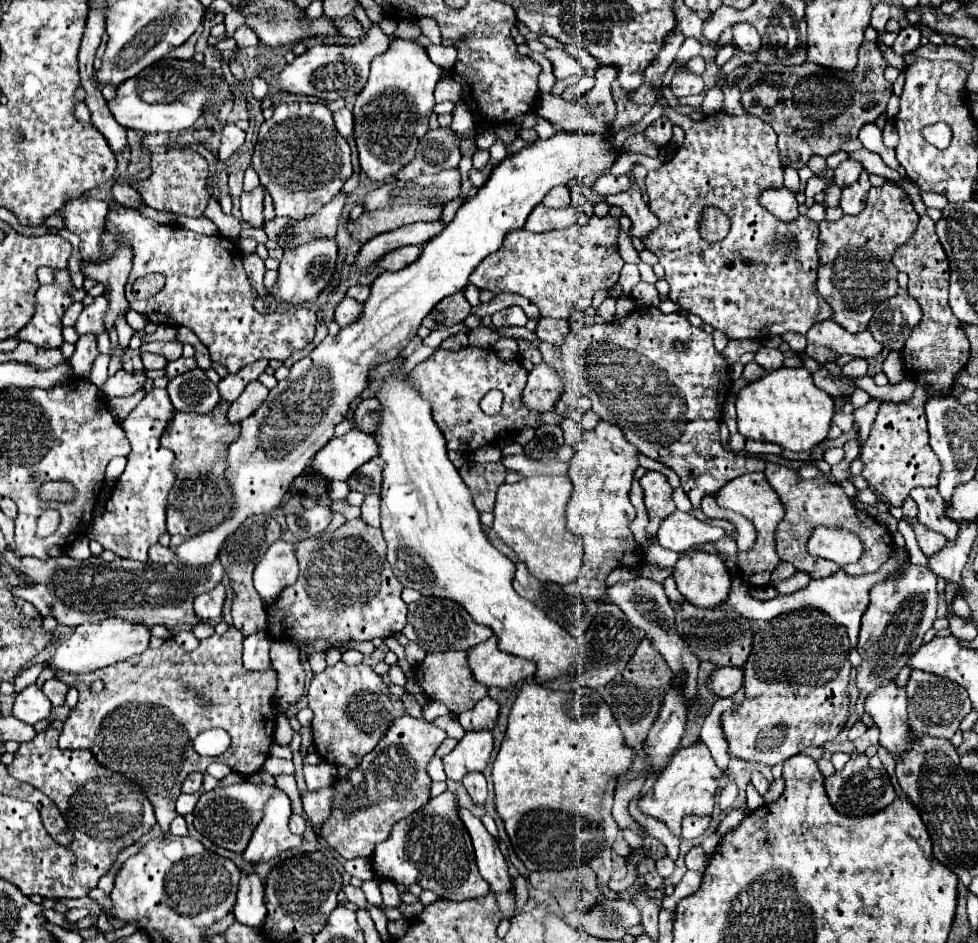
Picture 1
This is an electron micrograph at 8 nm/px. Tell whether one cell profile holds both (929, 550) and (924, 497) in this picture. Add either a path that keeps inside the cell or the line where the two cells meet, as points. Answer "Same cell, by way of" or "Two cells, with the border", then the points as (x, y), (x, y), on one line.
Two cells, with the border (920, 523), (925, 529), (941, 534), (941, 537), (945, 538), (946, 544)

